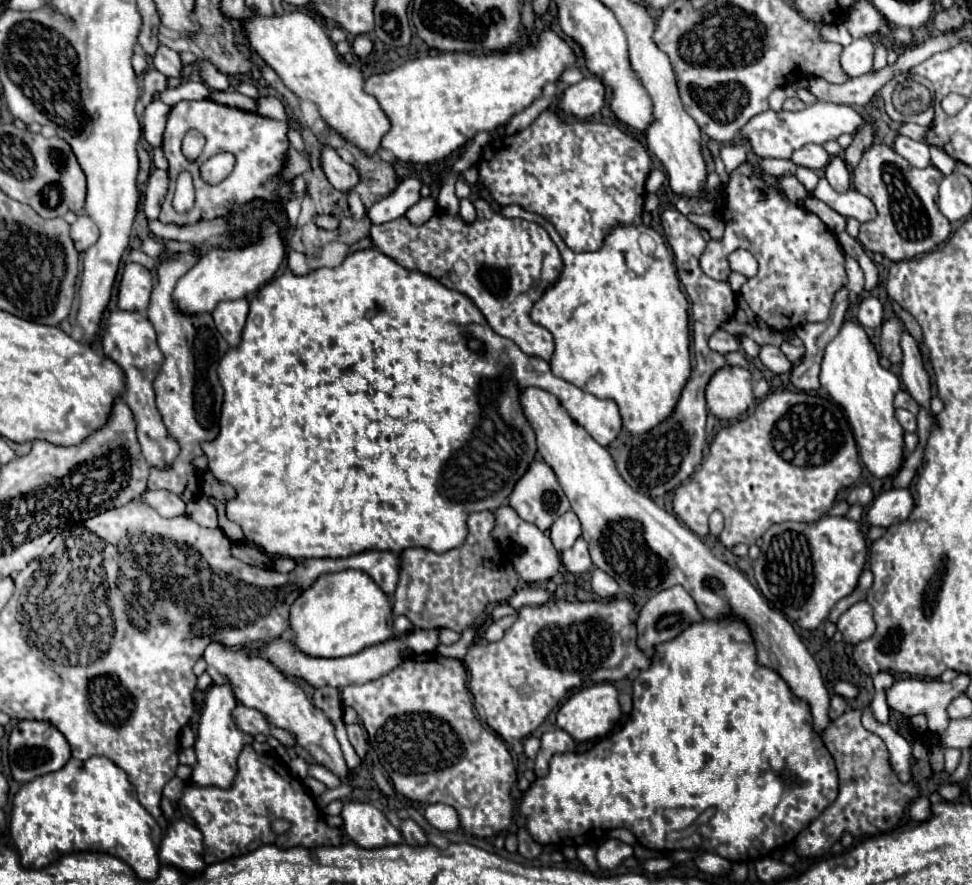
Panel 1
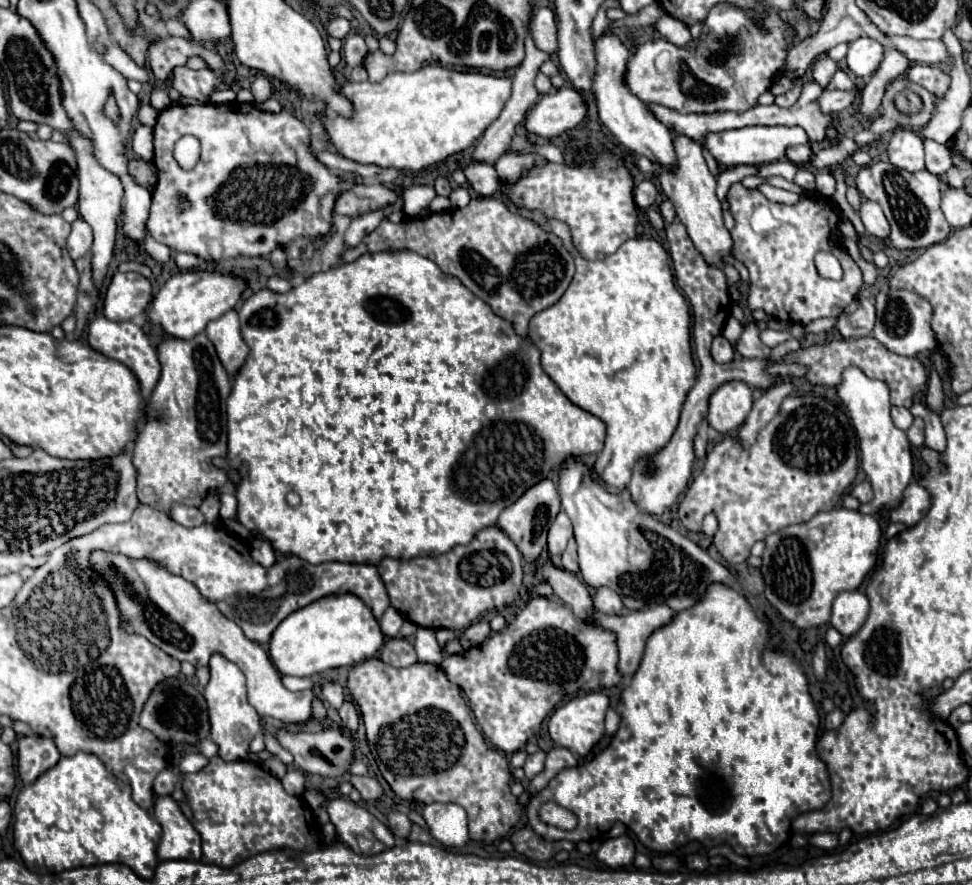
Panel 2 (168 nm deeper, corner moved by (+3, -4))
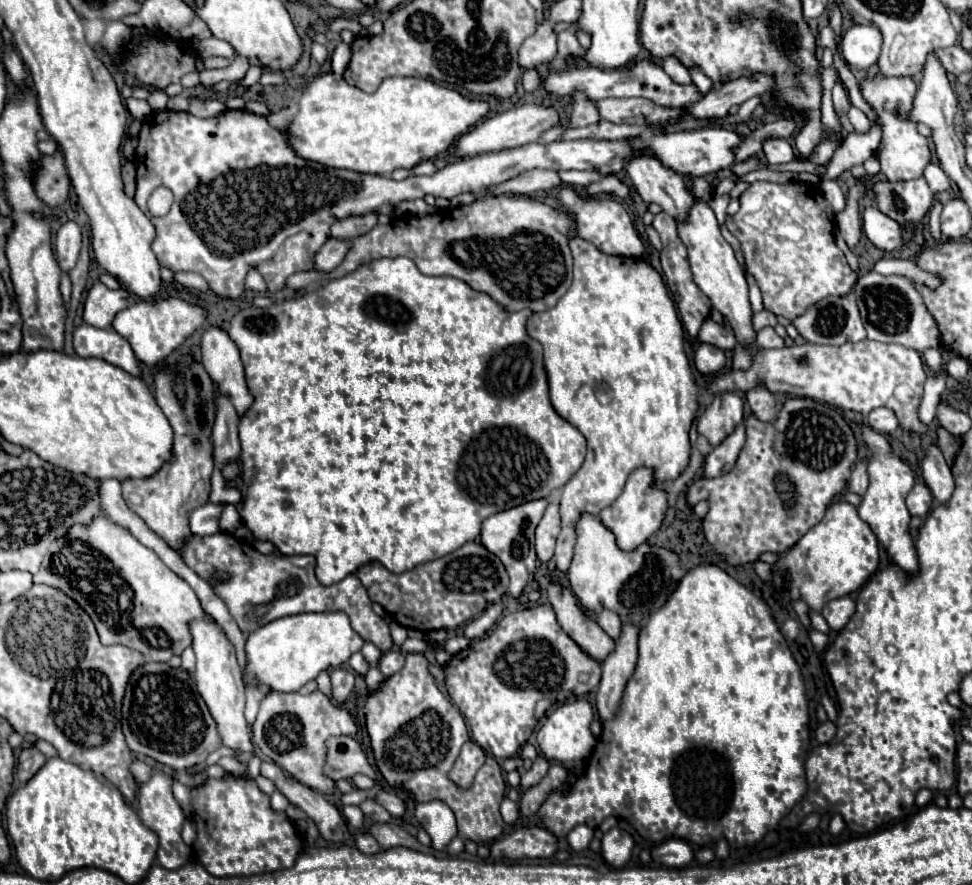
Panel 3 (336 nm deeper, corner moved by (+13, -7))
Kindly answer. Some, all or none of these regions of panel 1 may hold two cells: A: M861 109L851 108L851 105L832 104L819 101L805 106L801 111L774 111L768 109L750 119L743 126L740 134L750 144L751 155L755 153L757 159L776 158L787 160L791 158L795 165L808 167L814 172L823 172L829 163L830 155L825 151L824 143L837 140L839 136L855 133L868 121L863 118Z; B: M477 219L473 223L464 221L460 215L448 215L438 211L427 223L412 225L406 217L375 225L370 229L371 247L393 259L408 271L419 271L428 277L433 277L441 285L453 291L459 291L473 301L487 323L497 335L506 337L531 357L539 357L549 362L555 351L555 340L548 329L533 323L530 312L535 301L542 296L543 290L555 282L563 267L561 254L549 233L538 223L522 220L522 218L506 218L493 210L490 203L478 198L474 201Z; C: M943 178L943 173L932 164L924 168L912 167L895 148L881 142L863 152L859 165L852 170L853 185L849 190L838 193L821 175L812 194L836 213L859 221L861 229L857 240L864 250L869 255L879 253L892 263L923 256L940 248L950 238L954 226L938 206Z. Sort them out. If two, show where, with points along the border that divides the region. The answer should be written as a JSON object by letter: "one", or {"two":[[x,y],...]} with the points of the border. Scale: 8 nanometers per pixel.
{"A":{"two":[[822,145],[812,142],[804,144],[791,157]]},"B":"one","C":{"two":[[853,185],[872,202],[875,210],[875,215],[870,220],[860,223]]}}

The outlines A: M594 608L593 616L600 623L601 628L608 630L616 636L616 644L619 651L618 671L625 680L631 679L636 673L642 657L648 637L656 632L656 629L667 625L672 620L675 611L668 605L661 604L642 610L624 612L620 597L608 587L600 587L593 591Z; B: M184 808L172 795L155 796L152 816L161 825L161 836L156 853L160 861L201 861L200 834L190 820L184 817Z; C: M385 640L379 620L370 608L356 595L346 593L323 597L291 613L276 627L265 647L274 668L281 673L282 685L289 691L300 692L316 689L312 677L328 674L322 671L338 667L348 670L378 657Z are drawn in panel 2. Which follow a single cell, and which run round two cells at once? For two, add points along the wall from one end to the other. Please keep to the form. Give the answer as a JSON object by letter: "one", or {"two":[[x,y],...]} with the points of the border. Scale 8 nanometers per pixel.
{"A":{"two":[[595,610],[597,609],[611,615],[624,612]]},"B":"one","C":{"two":[[281,676],[296,676],[311,677]]}}

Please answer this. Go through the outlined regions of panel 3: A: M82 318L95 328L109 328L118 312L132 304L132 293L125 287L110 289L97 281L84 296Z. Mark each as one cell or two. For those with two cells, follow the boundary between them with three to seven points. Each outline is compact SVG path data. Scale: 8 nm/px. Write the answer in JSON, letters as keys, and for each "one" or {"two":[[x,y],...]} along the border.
{"A":"one"}

